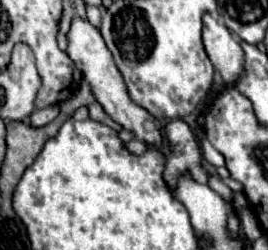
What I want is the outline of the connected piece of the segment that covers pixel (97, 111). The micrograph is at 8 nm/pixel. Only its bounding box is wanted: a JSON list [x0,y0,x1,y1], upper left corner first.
[90,103,122,131]

